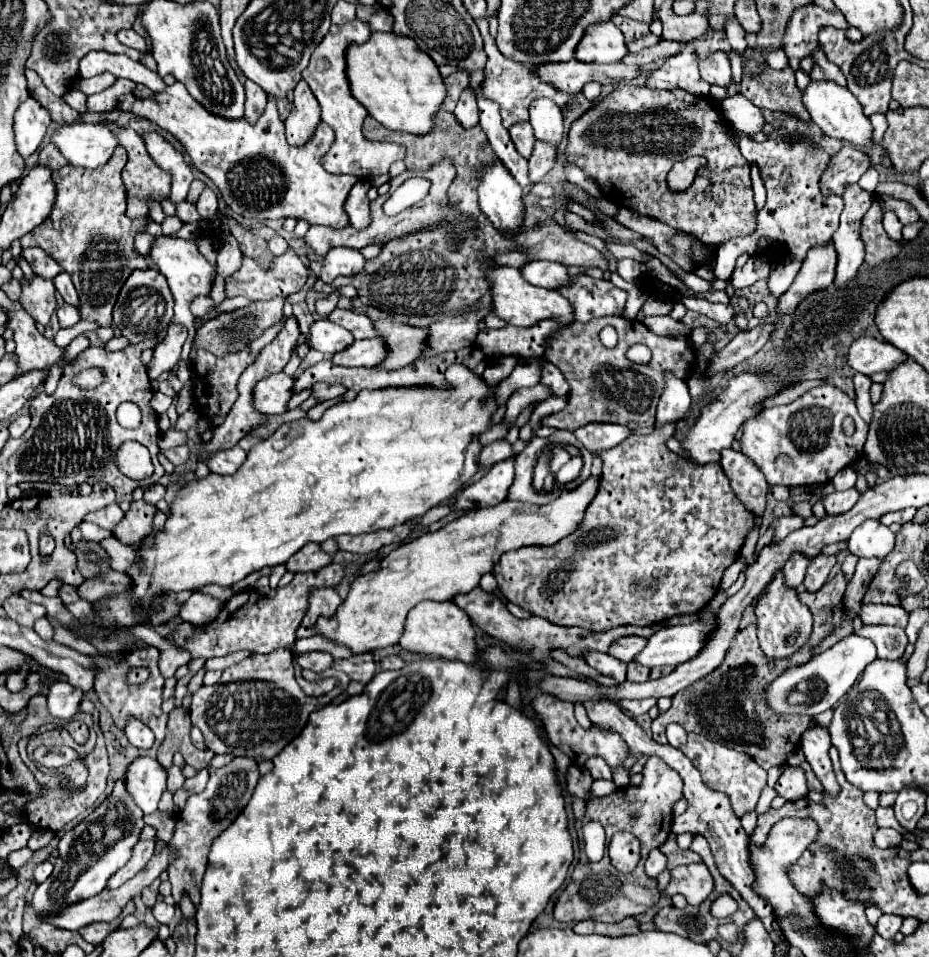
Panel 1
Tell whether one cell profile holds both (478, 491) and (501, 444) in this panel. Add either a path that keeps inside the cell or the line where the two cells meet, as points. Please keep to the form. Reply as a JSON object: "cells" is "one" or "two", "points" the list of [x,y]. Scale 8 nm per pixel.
{"cells":"two","points":[[482,471],[487,471],[491,466],[494,466],[496,463],[499,463],[504,459],[509,459],[512,457]]}

